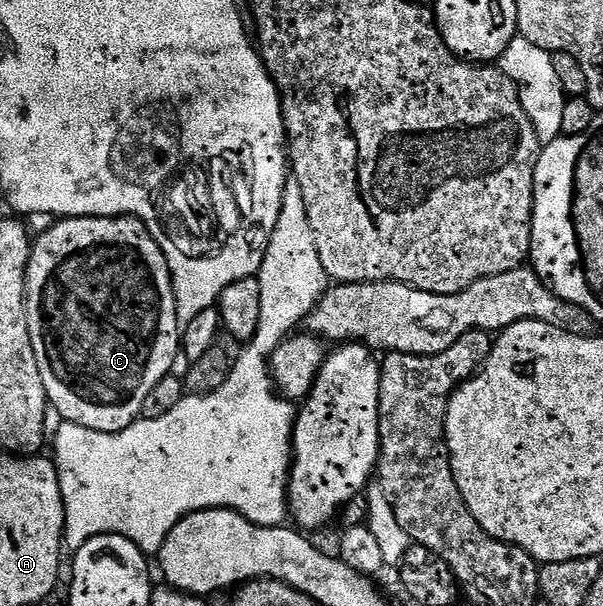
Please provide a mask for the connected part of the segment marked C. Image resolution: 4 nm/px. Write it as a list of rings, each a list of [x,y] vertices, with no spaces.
[[[62,218],[52,223],[50,230],[36,235],[29,251],[29,267],[25,273],[25,311],[27,312],[27,328],[31,336],[31,348],[35,352],[35,360],[39,364],[39,376],[43,376],[45,396],[50,407],[58,410],[64,421],[74,422],[83,428],[98,430],[104,434],[118,434],[131,423],[141,418],[143,400],[147,400],[147,392],[159,384],[174,369],[173,361],[179,358],[183,323],[177,319],[174,275],[169,275],[169,262],[166,251],[147,232],[145,222],[135,218]]]

